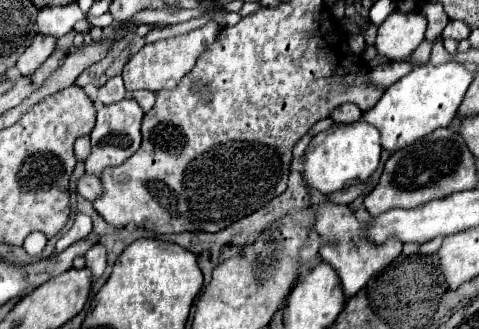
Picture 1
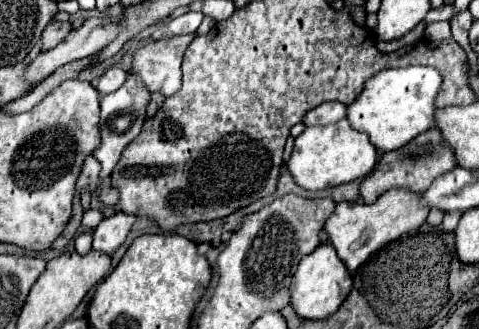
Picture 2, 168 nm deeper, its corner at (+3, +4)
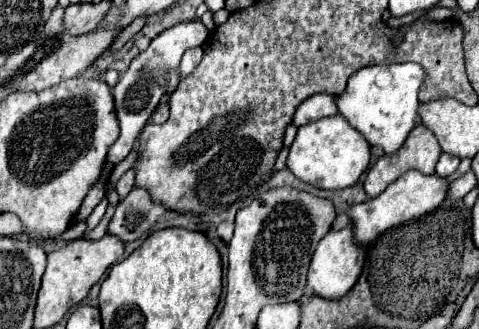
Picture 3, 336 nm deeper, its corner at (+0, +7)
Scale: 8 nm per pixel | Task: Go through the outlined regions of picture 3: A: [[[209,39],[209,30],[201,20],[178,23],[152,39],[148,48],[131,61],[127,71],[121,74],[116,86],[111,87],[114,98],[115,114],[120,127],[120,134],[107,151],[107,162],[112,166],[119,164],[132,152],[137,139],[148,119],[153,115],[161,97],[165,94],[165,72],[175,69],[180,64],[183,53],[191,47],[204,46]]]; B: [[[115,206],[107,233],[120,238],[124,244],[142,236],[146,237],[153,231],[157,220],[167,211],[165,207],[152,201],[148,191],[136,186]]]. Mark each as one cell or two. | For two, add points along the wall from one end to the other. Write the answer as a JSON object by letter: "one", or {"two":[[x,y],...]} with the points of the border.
{"A":"one","B":"one"}

